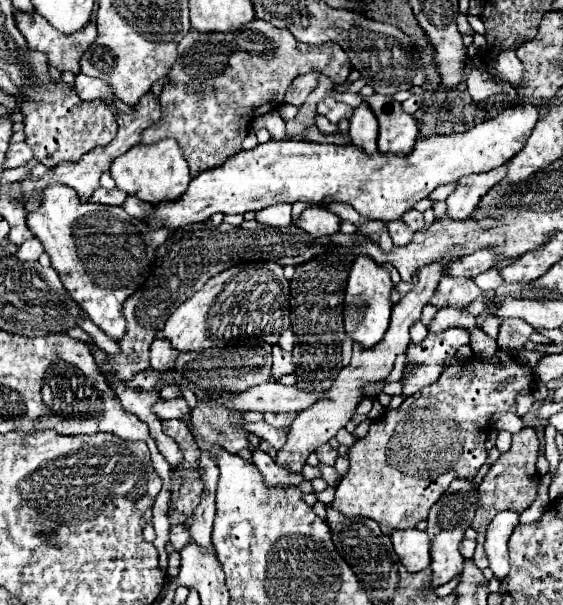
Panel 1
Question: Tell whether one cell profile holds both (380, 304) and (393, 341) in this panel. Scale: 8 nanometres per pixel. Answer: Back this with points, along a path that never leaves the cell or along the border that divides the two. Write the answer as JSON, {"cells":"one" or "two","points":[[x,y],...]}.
{"cells":"two","points":[[354,343],[359,342],[364,348],[371,348],[378,344],[388,331],[393,305]]}

